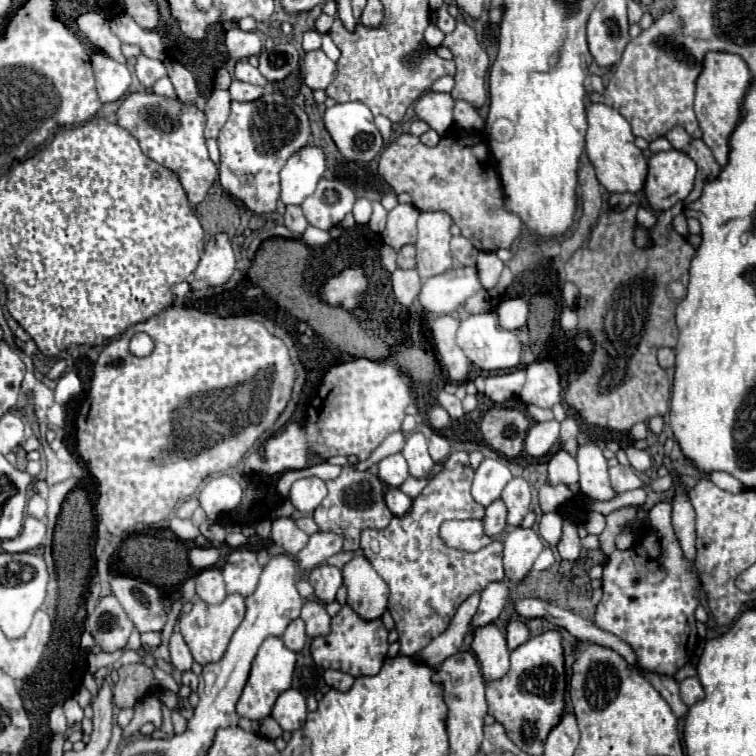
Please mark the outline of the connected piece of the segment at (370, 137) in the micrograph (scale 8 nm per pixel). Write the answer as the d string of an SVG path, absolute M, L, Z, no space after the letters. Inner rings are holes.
M360 100L326 108L324 124L340 154L348 160L370 162L382 150L382 136L374 126L374 116Z

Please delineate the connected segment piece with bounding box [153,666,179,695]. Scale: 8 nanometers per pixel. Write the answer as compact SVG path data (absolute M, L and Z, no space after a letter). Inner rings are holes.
M155 666L153 670L154 676L158 680L160 686L173 691L177 695L179 685L177 684L173 676L171 674L165 673L157 666Z

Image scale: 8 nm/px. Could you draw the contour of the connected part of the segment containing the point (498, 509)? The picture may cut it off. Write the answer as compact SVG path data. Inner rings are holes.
M496 500L492 502L488 508L486 508L486 516L484 516L484 532L488 536L498 536L504 532L506 528L506 506L502 500Z

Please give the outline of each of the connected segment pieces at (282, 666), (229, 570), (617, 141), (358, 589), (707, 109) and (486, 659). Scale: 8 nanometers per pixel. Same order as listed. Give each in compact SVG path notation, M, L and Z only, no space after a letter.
M266 638L264 644L260 646L256 658L254 658L254 664L252 664L252 670L250 670L250 678L244 686L244 692L238 700L238 714L248 718L248 720L264 720L270 716L272 712L272 706L276 702L276 698L290 688L292 684L292 674L294 674L294 664L296 664L296 654L292 650L288 650L280 638Z
M238 548L228 556L222 572L228 594L240 594L242 598L248 598L256 590L260 578L260 564L254 552Z
M592 102L586 108L588 116L588 132L586 132L586 154L592 162L598 182L608 192L638 192L644 186L648 164L642 156L642 150L634 144L634 134L630 124L616 112L612 106L602 102Z
M356 556L344 566L342 576L348 588L346 604L366 622L382 618L390 592L372 564L364 556Z
M710 52L704 60L704 72L700 74L700 80L696 84L696 102L694 112L702 128L702 140L712 148L714 158L720 166L728 164L728 152L730 152L730 136L736 128L736 124L742 118L742 104L748 94L748 86L752 82L752 76L748 72L748 66L740 56L732 56L726 52Z
M494 624L474 630L472 652L480 662L484 682L500 680L510 668L510 650L506 646L506 638Z

